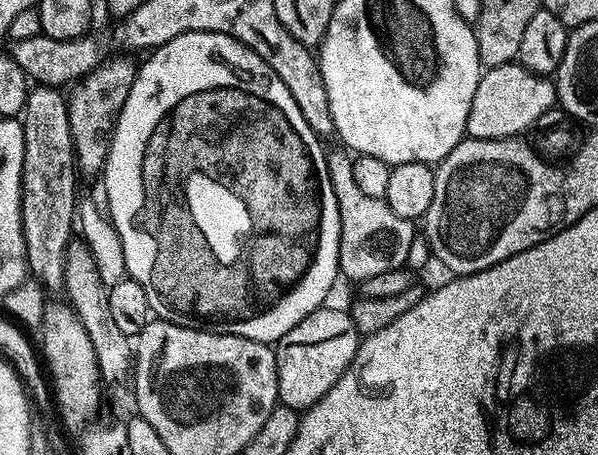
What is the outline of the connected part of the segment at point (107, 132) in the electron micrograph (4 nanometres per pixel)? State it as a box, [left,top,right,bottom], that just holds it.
[67,56,138,177]

